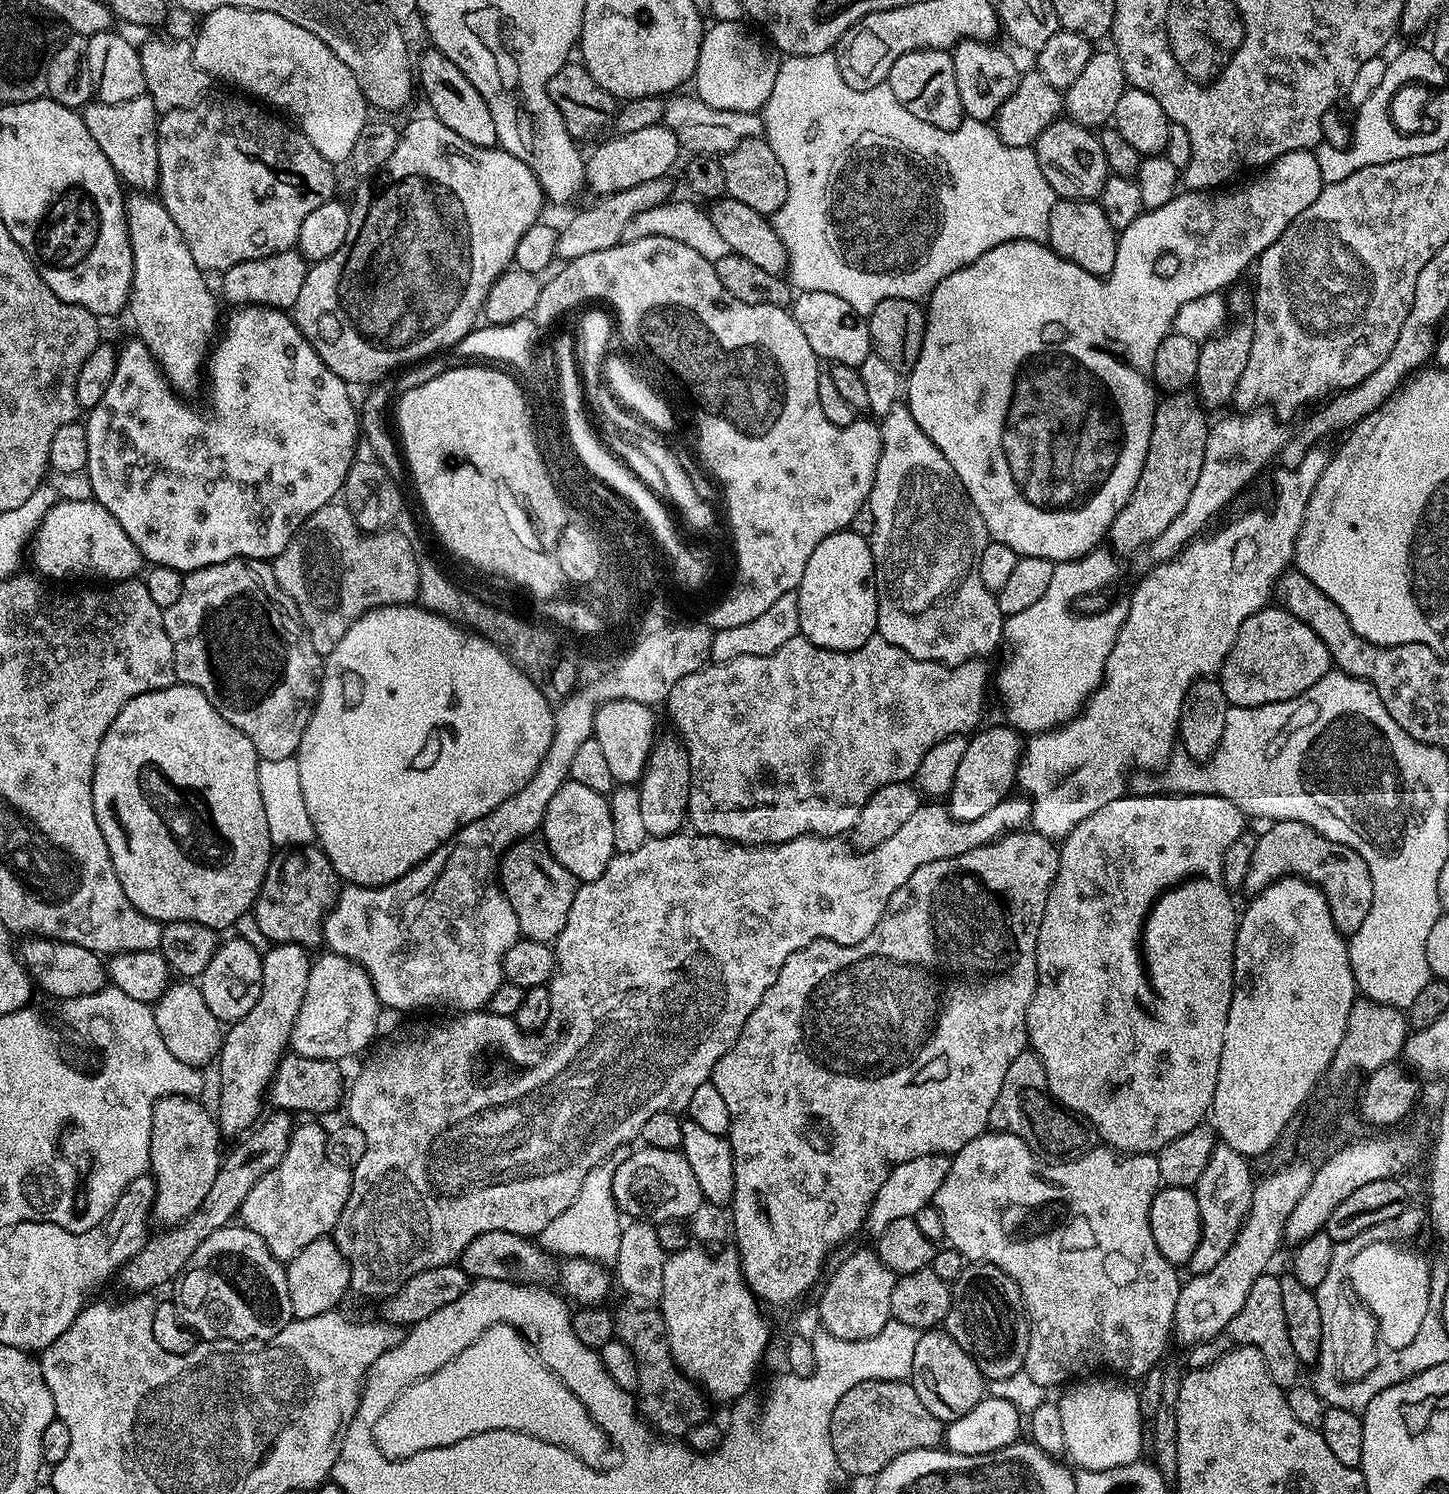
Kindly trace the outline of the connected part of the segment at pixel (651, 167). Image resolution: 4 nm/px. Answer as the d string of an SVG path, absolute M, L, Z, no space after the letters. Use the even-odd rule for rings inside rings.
M663 123L646 126L646 130L634 130L634 134L616 134L613 137L613 140L602 141L586 156L584 179L587 187L596 191L597 197L630 190L630 186L642 186L642 182L668 176L676 159L682 156L678 138Z

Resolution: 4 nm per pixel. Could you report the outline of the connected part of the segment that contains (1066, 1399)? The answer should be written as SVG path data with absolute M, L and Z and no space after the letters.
M1102 1377L1077 1381L1057 1401L1065 1431L1065 1453L1081 1471L1097 1472L1137 1463L1141 1459L1142 1444L1144 1448L1144 1420L1139 1412L1137 1391L1116 1382L1115 1377Z

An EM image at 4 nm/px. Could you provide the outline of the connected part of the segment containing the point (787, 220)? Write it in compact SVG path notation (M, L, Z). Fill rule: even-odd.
M823 52L822 54L814 54L813 56L787 57L780 65L780 72L777 78L780 79L780 84L774 82L776 92L771 91L769 100L764 104L762 109L768 114L767 120L764 121L764 136L767 139L768 145L774 150L774 154L778 154L778 162L782 162L782 170L786 170L788 197L783 206L776 212L776 215L771 217L771 222L788 251L788 263L790 265L790 273L792 272L792 276L790 275L791 283L800 292L826 290L830 294L838 294L838 298L843 298L845 302L850 302L850 306L854 306L854 310L858 310L858 314L862 314L867 318L874 310L874 306L878 306L878 302L882 302L886 298L906 298L907 300L915 300L917 302L927 301L932 291L938 286L938 282L942 282L942 278L954 274L954 270L962 270L966 265L973 264L975 260L982 258L982 254L986 254L986 250L994 250L994 246L1005 244L1011 240L1047 241L1048 227L1050 226L1050 210L1054 210L1058 197L1050 186L1050 182L1046 182L1046 178L1042 175L1042 166L1038 166L1038 158L1032 148L1006 146L1006 142L1002 142L1002 138L997 134L995 127L989 126L983 120L969 120L965 118L952 132L942 130L938 126L930 126L930 122L922 122L922 118L914 118L914 114L910 114L910 110L906 110L906 106L902 106L902 102L898 102L898 98L894 98L894 90L890 90L887 82L874 86L870 90L854 90L840 77L840 71L836 65L836 57L832 52Z

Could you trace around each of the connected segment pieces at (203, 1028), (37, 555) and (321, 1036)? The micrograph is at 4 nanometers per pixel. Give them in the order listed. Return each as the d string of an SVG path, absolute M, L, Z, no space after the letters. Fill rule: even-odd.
M172 982L154 1005L154 1015L158 1034L162 1034L162 1042L166 1042L166 1050L178 1058L178 1062L186 1062L192 1068L203 1069L217 1059L220 1048L224 1045L225 1029L222 1022L214 1014L210 1014L210 1006L206 1006L206 998L202 998L199 987L192 982Z
M93 499L82 502L60 500L53 504L52 509L46 513L40 525L36 527L36 535L30 541L30 560L31 556L32 564L37 568L33 569L49 581L64 580L67 576L105 576L105 581L119 582L139 577L146 564L138 546L134 546L134 542L130 542L126 530L122 530L122 526L118 526L114 514L110 514L110 510L106 510L106 506L102 506Z
M325 951L323 955L312 960L310 978L306 982L306 998L302 998L302 1010L294 1022L290 1048L297 1056L344 1062L347 1056L362 1051L375 1038L382 1005L376 996L372 979L362 965L345 956L339 956L337 952Z

